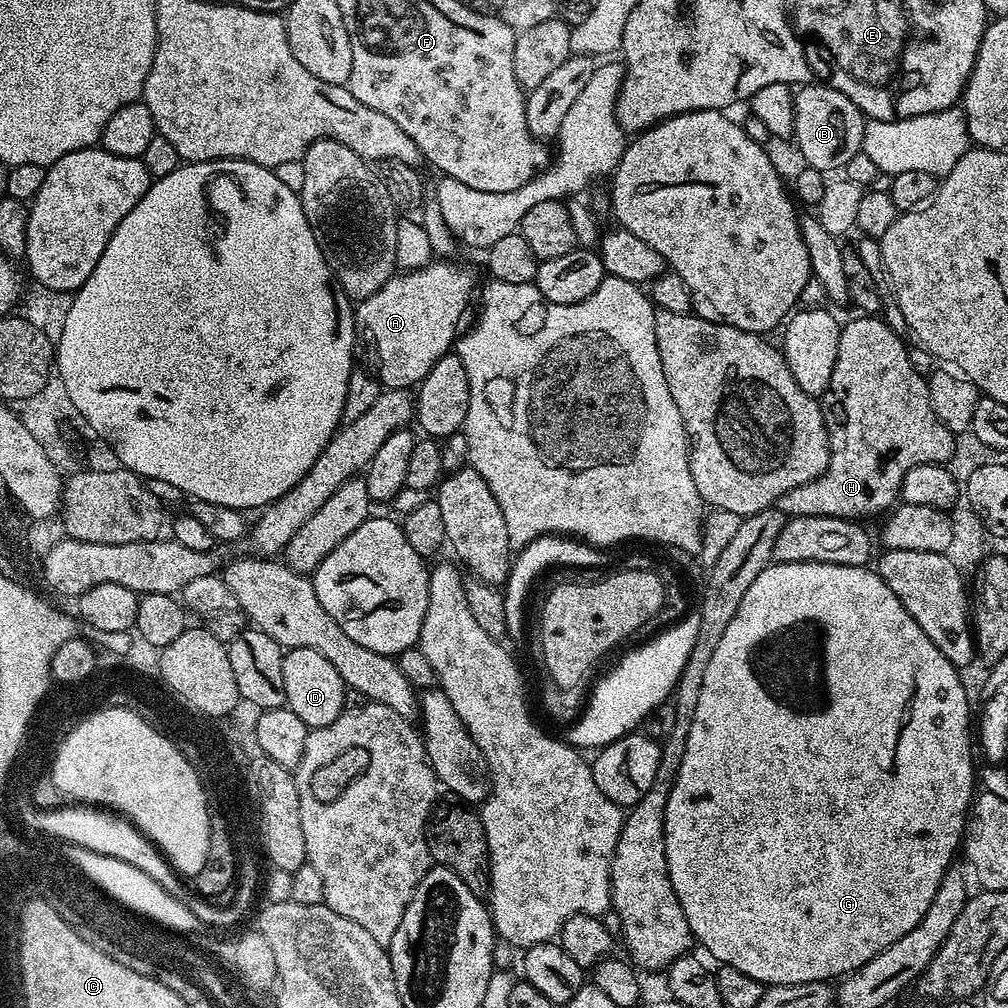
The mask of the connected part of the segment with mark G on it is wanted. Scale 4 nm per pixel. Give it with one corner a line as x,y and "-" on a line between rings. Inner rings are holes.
790,562
789,564
769,564
758,578
754,578
750,590
742,597
742,606
738,606
738,614
730,618
730,626
726,626
726,634
722,634
722,642
714,650
714,658
710,658
710,667
706,669
706,679
702,681
702,695
698,697
698,706
694,706
694,722
690,726
690,734
686,738
686,754
682,754
682,766
678,766
676,780
668,795
666,814
664,815
664,841
666,842
666,862
668,863
668,877
674,886
674,894
678,894
678,902
682,906
682,914
686,914
686,922
690,922
695,943
700,944
717,960
717,965
733,967
750,978
757,979
765,986
773,984
801,984
802,982
814,982
815,980
835,981
853,972
857,972
870,958
882,954
886,946
898,942
902,934
910,934
918,922
930,910
930,902
934,902
934,894
938,890
938,882
953,867
952,855
958,852
965,838
965,827
969,821
970,809
974,803
974,797
978,792
978,768
972,765
972,748
974,752
974,720
968,717
968,692
960,681
961,673
930,642
914,622
914,618
906,610
906,606
886,586
886,582
880,576
879,571
865,566
838,566
826,562

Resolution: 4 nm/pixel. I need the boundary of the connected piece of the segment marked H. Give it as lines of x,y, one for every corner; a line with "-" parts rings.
879,315
857,317
841,327
834,374
830,374
830,386
822,397
830,442
828,469
818,478
782,494
778,507
785,517
833,516
859,521
864,518
860,516
887,513
900,500
902,482
914,466
947,465
956,449
957,437
940,421
938,414
934,414
934,406
930,406
928,381
914,370
909,345
904,345
903,338
886,321
879,320

